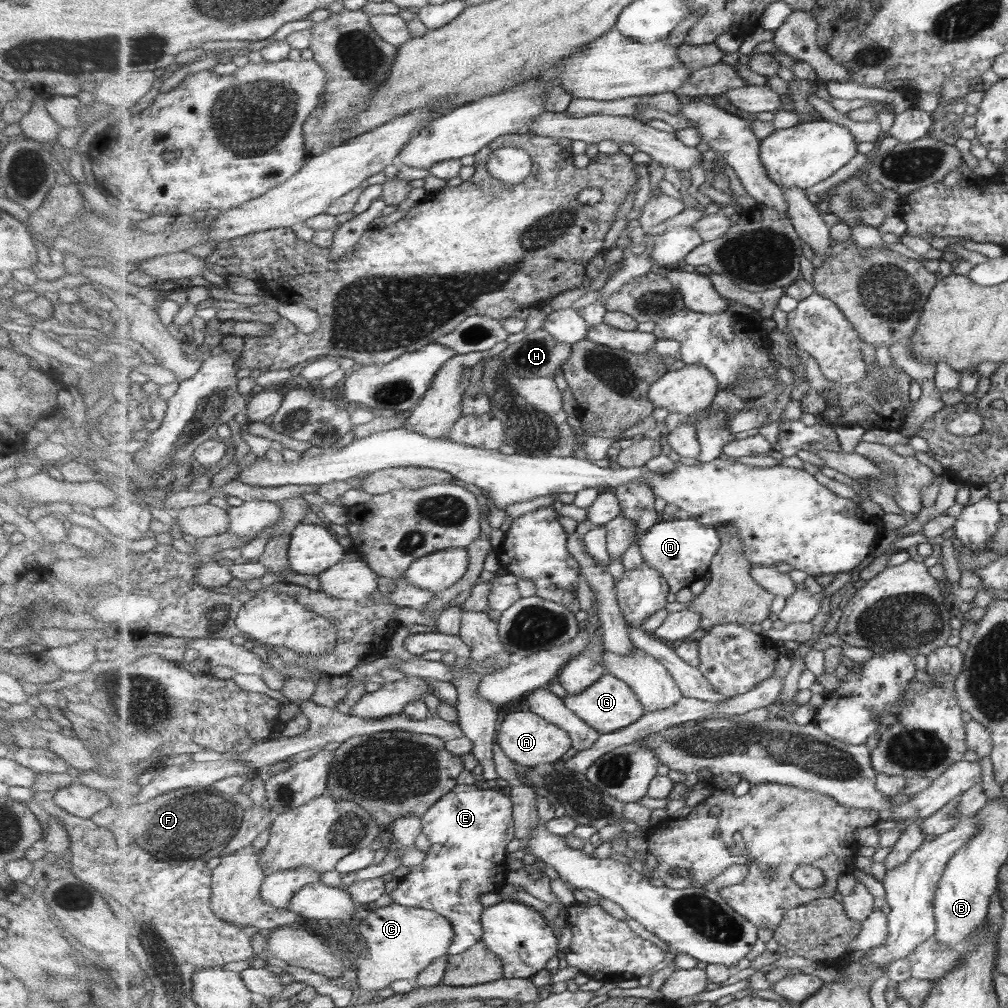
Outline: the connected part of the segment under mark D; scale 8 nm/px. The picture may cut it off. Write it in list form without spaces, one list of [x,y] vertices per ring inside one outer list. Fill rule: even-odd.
[[[661,517],[638,542],[644,562],[661,573],[661,577],[669,583],[671,593],[675,594],[683,588],[690,588],[693,582],[702,580],[710,572],[713,558],[723,546],[720,534],[715,527],[705,526],[695,519],[676,519]]]

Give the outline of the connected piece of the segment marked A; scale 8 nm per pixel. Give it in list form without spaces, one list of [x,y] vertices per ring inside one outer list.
[[[529,710],[513,712],[505,716],[498,728],[496,738],[507,756],[522,766],[537,766],[561,761],[565,752],[572,746],[572,737],[567,730]]]

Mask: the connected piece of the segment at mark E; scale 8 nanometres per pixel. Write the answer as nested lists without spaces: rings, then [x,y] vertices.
[[[458,784],[422,816],[422,823],[422,833],[429,838],[431,843],[427,858],[423,864],[410,867],[409,872],[401,878],[398,887],[391,892],[390,896],[395,903],[434,910],[448,918],[455,933],[448,954],[449,956],[461,954],[481,941],[484,933],[482,917],[486,907],[479,900],[479,896],[487,892],[499,891],[505,884],[507,870],[504,868],[508,854],[507,848],[518,837],[514,804],[507,789],[488,788],[484,790],[473,784]]]

